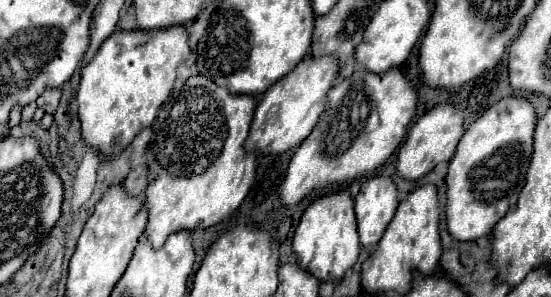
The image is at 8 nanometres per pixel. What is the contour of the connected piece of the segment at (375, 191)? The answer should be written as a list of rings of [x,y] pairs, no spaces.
[[[372,176],[362,182],[356,196],[356,220],[360,244],[372,250],[382,238],[398,208],[398,192],[388,176]]]

